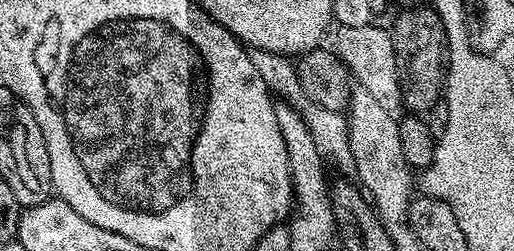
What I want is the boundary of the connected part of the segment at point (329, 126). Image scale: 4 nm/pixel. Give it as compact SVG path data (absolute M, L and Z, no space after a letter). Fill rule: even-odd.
M252 49L250 56L252 64L257 68L257 72L261 76L261 80L265 80L265 84L272 95L290 102L305 120L305 124L309 128L309 136L311 137L311 146L314 153L319 154L328 163L336 162L339 166L350 167L353 159L349 148L346 117L340 111L330 110L321 104L311 101L303 93L303 85L299 79L296 63L288 55L274 54L268 50Z

